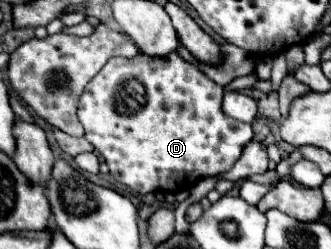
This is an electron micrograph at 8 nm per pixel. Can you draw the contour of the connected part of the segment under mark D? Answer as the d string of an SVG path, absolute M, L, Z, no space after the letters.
M176 52L164 56L160 62L144 58L148 56L110 58L90 80L78 106L78 118L86 128L86 140L104 156L114 180L138 194L150 194L158 190L190 190L206 176L228 172L252 140L252 126L226 116L222 112L224 88Z

